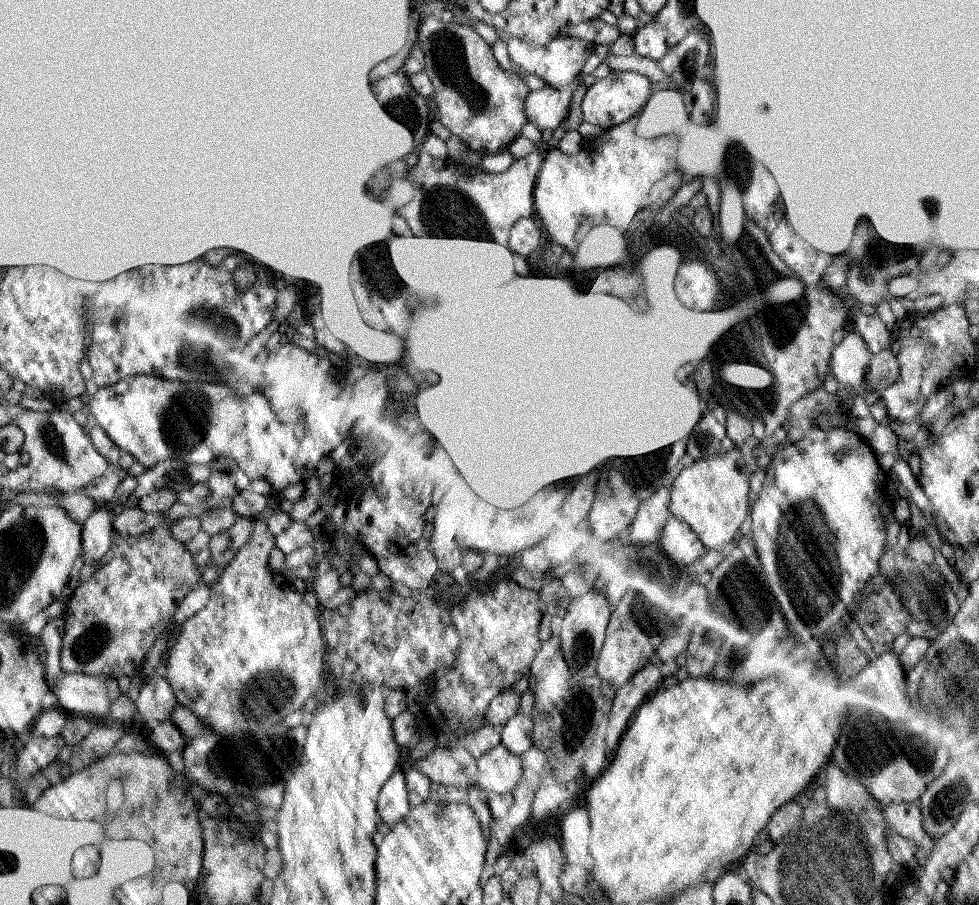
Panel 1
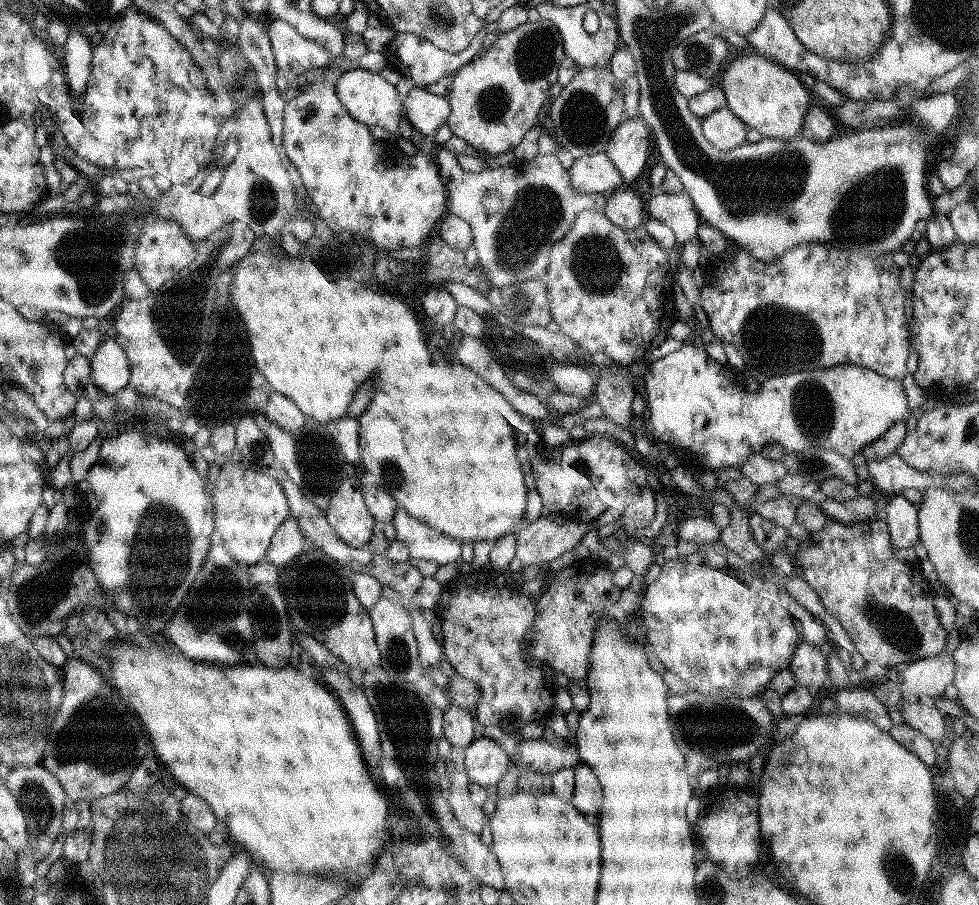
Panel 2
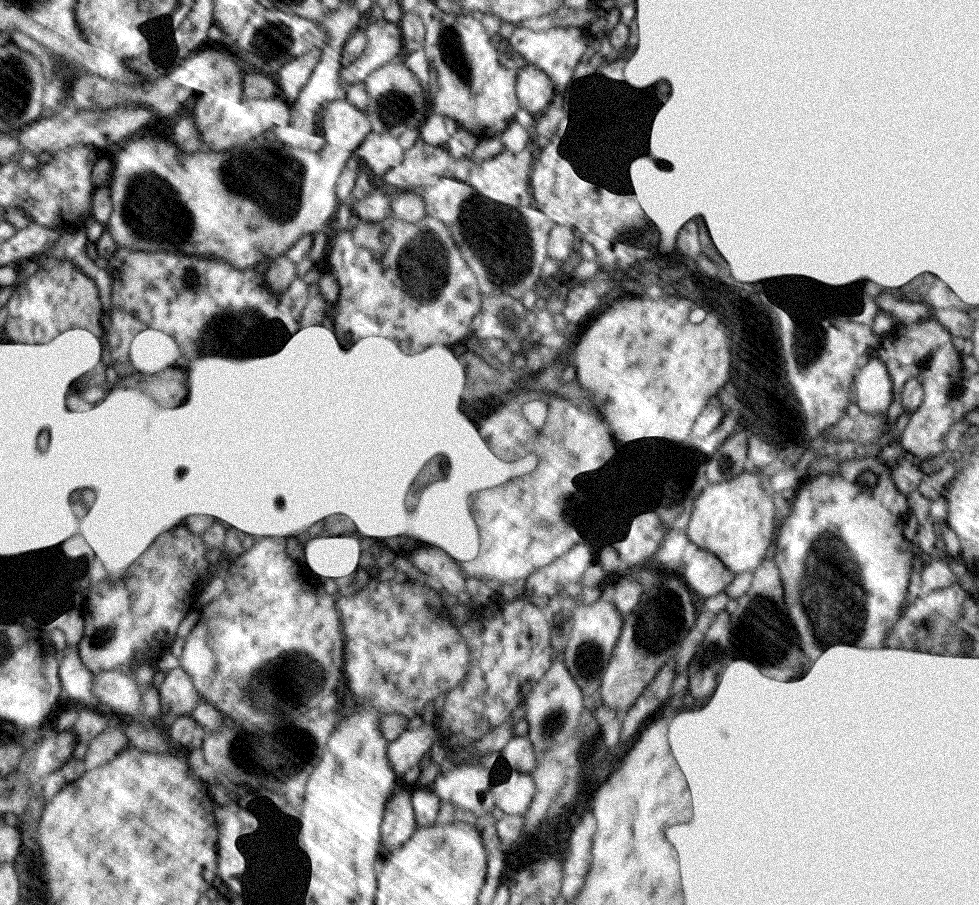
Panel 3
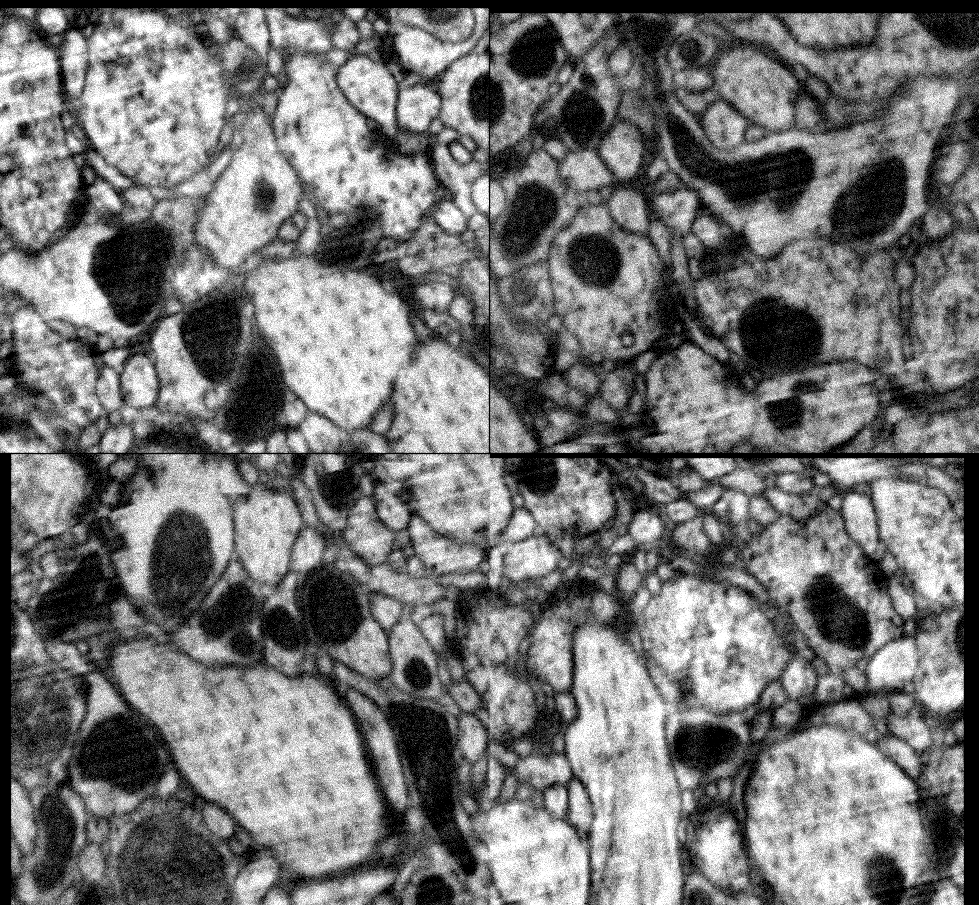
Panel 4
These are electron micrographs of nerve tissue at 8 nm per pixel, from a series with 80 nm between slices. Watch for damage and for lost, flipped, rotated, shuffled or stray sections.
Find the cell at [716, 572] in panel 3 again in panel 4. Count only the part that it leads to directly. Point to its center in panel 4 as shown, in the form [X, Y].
[306, 554]

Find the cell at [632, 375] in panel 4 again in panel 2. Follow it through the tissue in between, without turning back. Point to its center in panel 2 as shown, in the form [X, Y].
[614, 392]

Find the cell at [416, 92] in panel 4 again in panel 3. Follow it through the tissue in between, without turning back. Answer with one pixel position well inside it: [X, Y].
[536, 91]

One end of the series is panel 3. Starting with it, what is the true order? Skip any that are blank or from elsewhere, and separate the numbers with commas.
3, 1, 2, 4

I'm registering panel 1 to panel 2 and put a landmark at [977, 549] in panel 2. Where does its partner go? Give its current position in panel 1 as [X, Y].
[20, 557]

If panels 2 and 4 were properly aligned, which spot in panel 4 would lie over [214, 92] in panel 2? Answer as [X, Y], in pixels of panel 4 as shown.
[209, 85]

